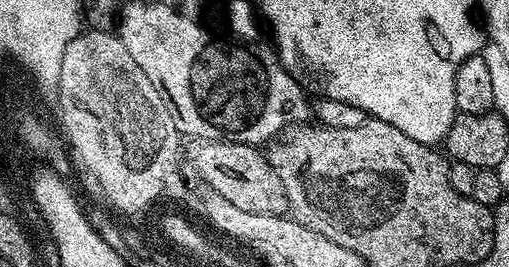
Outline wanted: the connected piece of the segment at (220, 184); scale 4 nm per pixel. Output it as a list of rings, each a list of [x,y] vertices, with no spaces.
[[[223,138],[199,139],[197,142],[187,143],[185,150],[202,180],[210,185],[211,190],[220,198],[226,198],[229,204],[236,206],[236,210],[264,216],[286,216],[290,212],[290,203],[284,194],[280,174],[276,174],[270,164],[269,155],[261,147]]]

